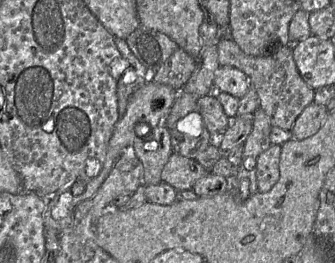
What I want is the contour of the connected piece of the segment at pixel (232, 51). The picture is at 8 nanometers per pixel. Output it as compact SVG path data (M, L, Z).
M221 36L217 42L220 66L230 66L243 71L256 89L259 106L266 113L270 125L290 130L297 117L314 101L315 90L300 75L292 52L292 45L279 45L262 56L244 53L230 36Z

